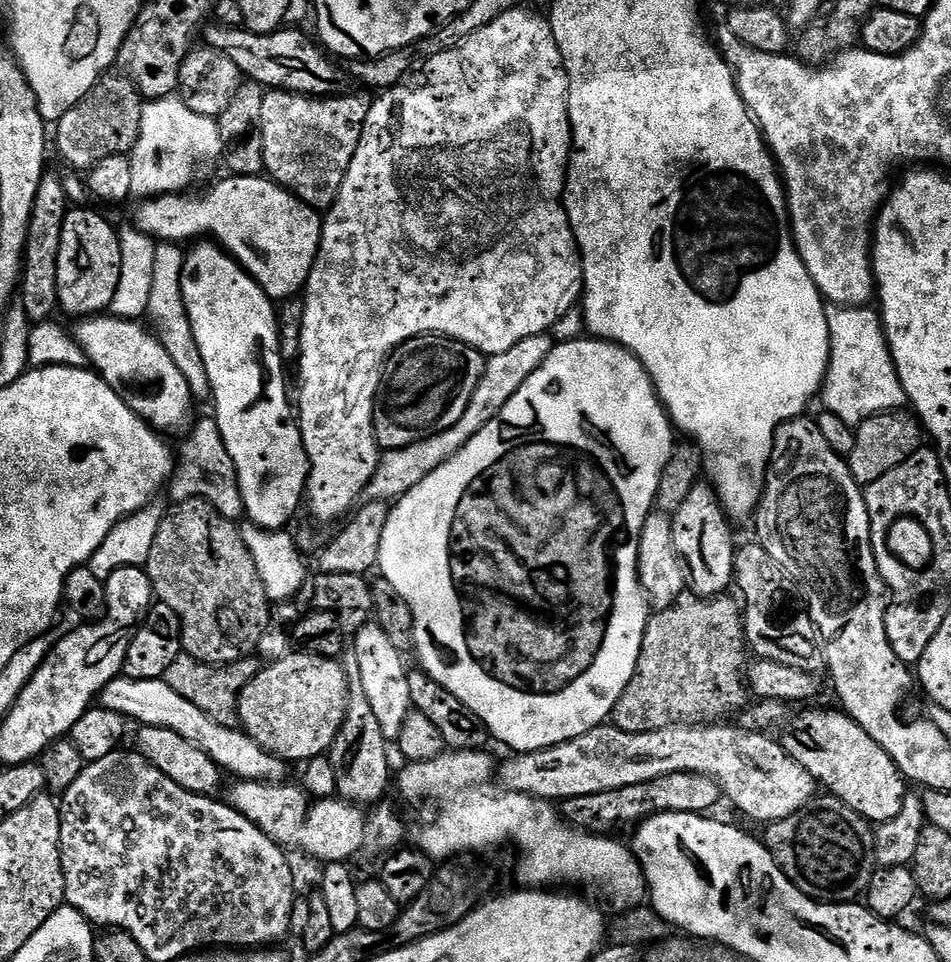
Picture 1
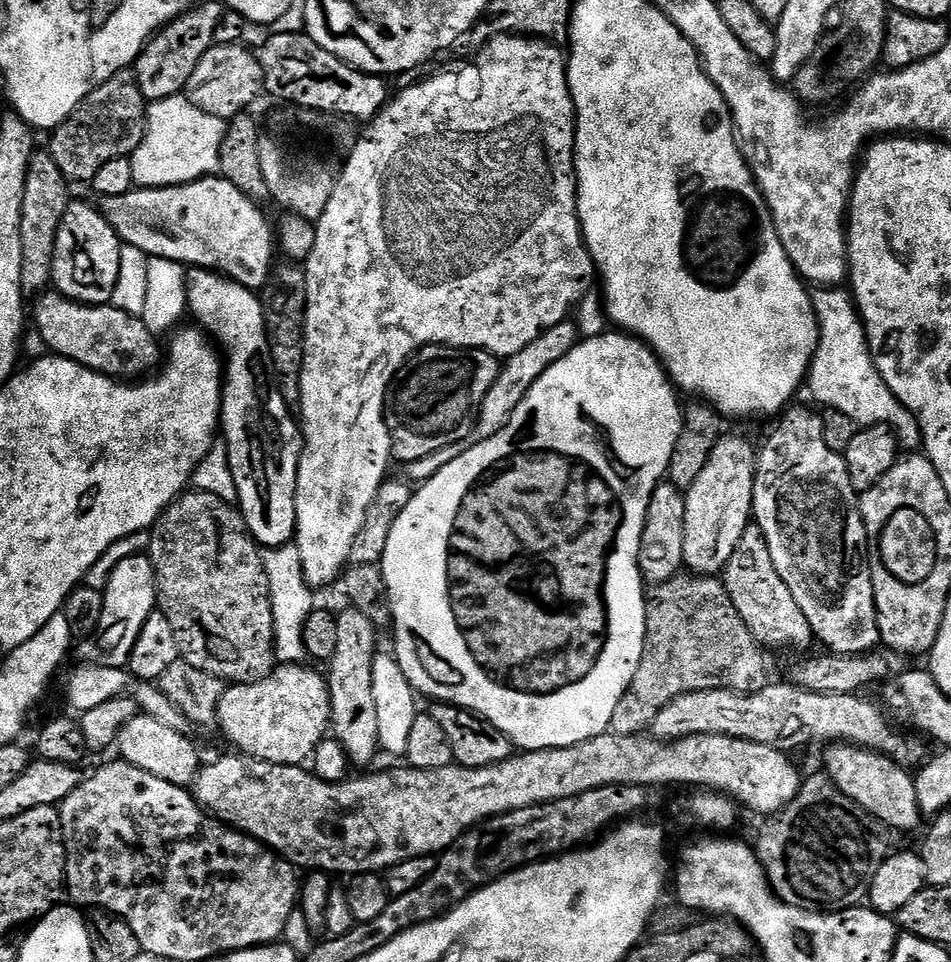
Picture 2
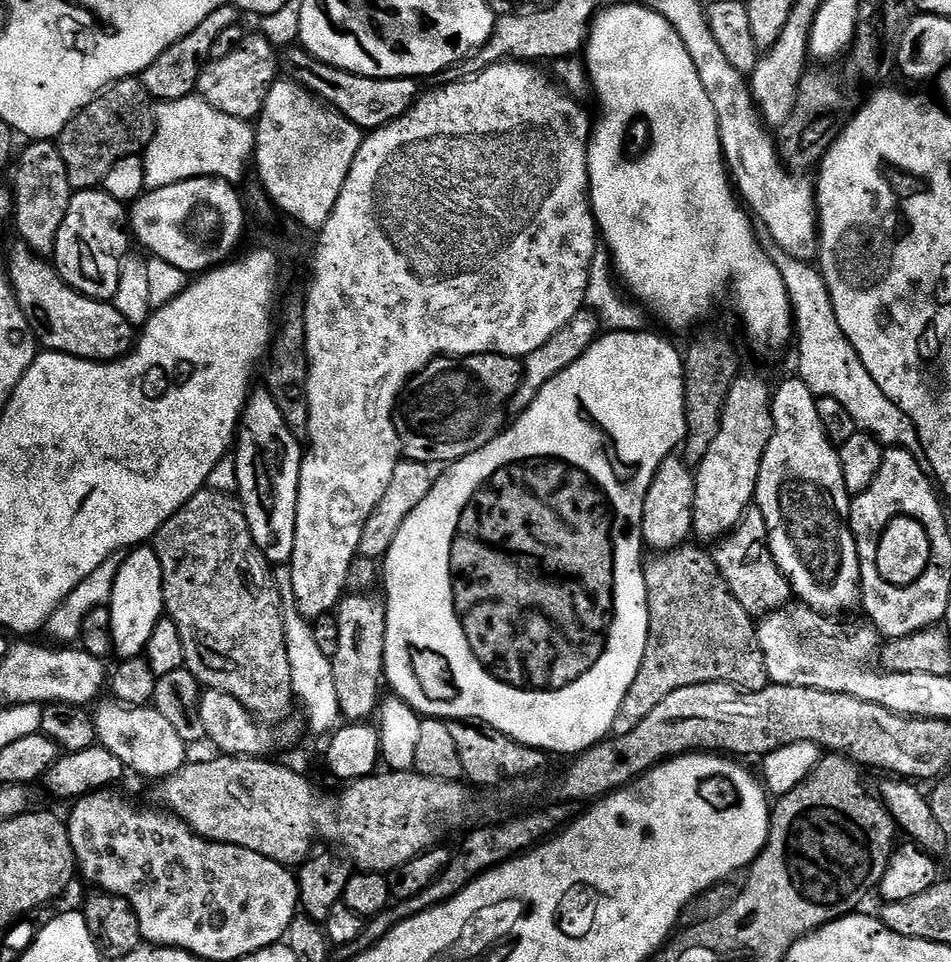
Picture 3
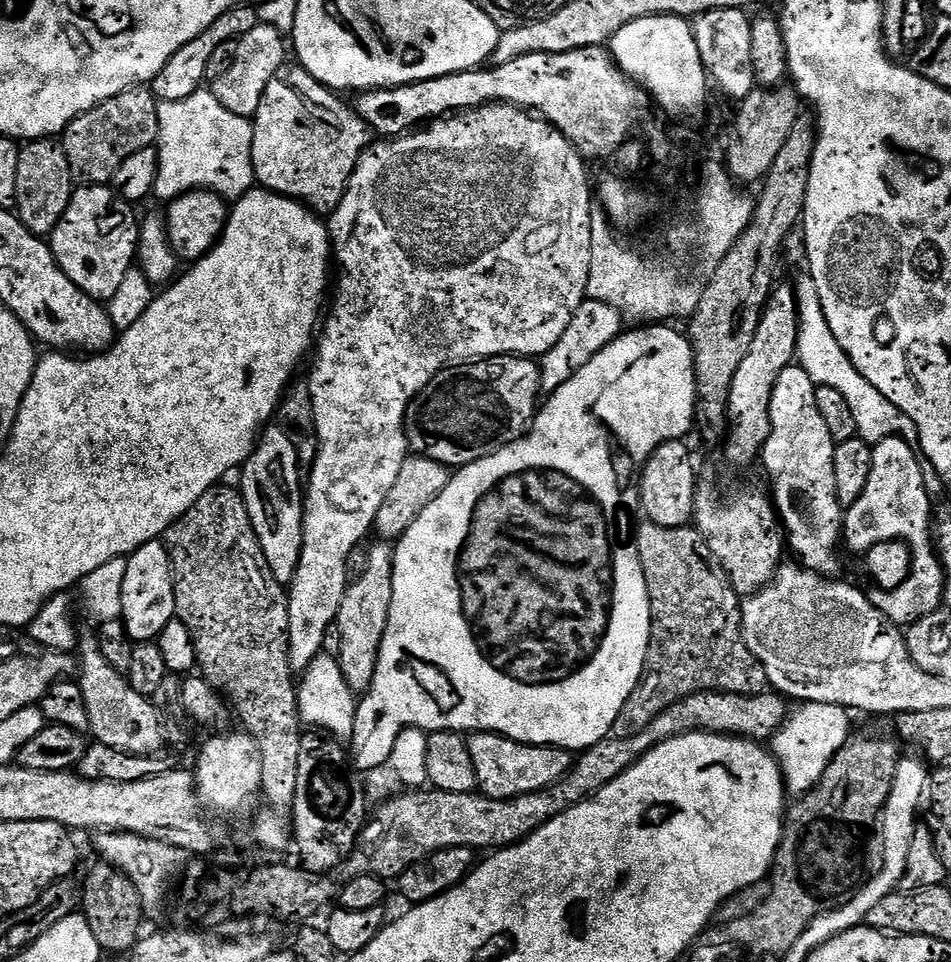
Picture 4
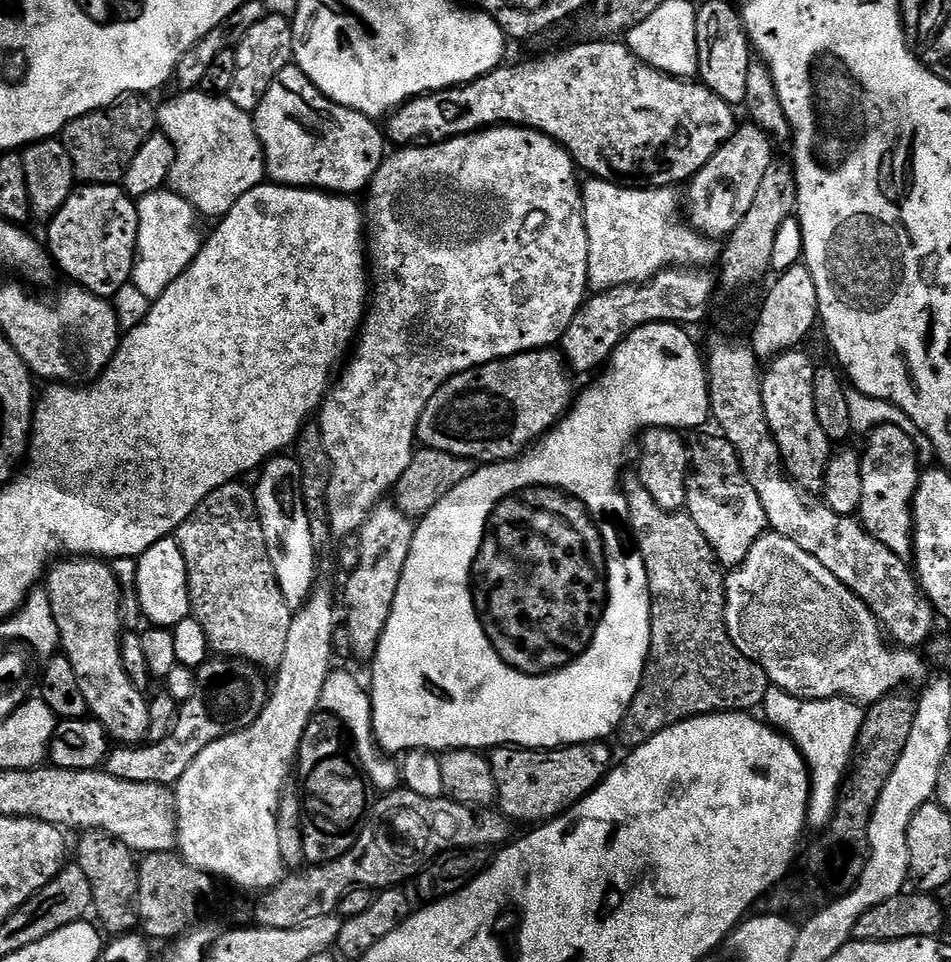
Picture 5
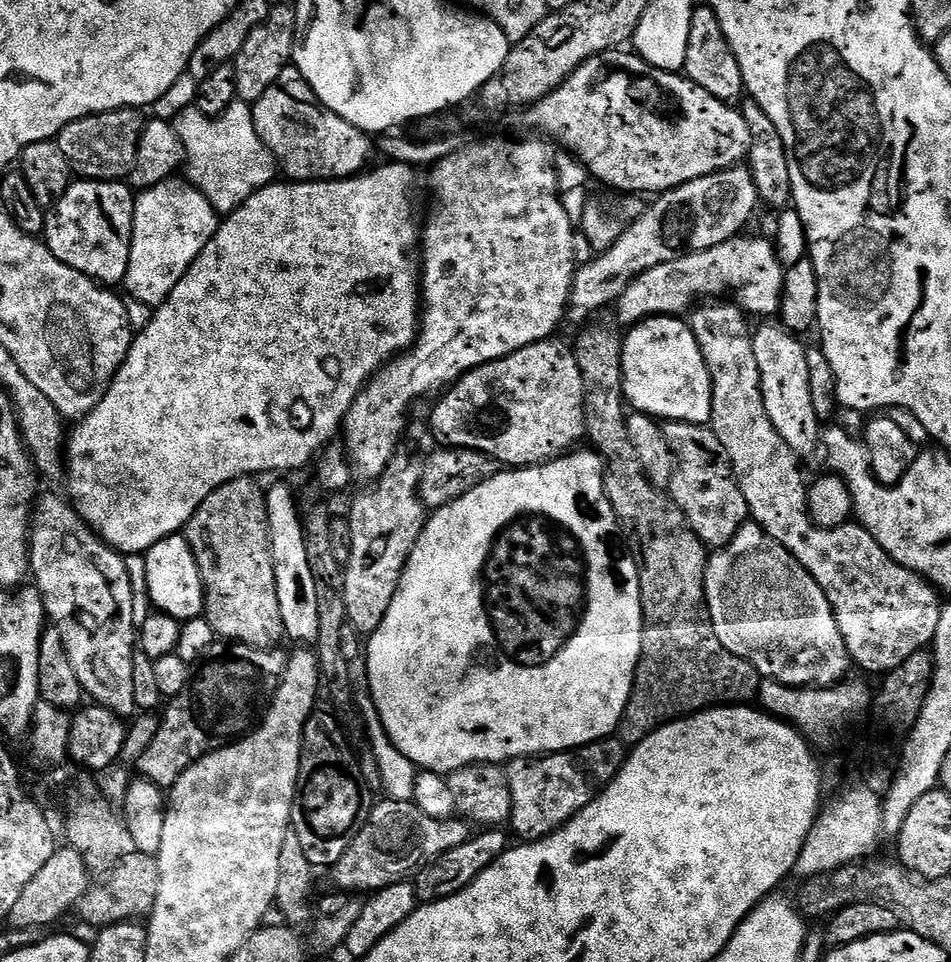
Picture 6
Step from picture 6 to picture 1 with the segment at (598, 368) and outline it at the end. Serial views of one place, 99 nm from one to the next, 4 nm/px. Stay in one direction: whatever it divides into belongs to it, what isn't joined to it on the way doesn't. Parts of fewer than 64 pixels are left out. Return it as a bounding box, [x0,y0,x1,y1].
[610,594,749,732]

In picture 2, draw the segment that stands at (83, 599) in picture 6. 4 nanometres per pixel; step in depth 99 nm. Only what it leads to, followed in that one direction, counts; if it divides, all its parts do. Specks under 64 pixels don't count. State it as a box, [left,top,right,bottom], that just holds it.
[115,714,202,788]

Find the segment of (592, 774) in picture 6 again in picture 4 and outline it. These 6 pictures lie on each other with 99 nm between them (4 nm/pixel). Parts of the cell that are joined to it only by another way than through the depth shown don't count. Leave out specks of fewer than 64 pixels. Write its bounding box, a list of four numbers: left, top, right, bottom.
[467,732,574,800]

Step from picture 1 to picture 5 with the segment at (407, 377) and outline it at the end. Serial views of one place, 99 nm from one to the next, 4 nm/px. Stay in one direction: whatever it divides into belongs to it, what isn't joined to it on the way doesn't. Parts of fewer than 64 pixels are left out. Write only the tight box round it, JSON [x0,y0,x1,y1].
[416,350,574,462]

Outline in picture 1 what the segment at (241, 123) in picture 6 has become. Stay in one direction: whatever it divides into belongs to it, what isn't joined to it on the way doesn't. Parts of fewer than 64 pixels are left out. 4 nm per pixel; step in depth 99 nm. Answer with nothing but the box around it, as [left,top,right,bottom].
[130,95,222,198]

